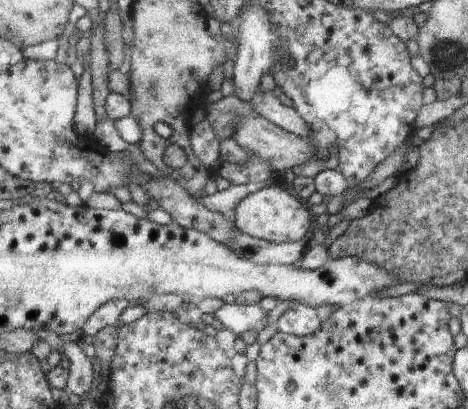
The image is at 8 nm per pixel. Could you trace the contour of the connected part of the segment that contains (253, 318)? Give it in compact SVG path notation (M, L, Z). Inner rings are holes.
M237 303L223 304L212 315L225 329L232 331L235 335L243 335L247 332L261 331L269 326L267 321L267 310L261 309L258 304L242 306Z

